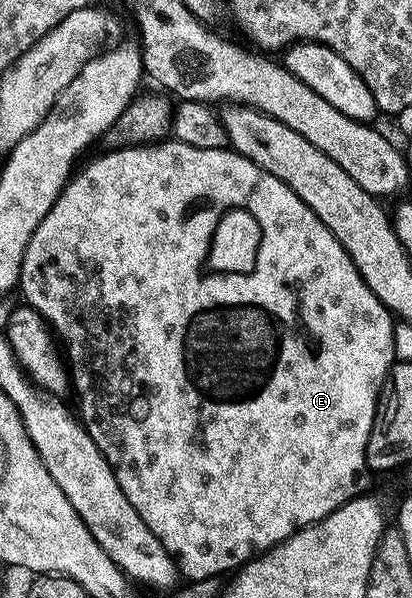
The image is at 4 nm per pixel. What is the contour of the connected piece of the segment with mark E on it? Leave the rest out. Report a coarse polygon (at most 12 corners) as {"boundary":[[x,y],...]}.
{"boundary":[[233,148],[107,149],[17,289],[181,577],[359,493],[396,322]]}

